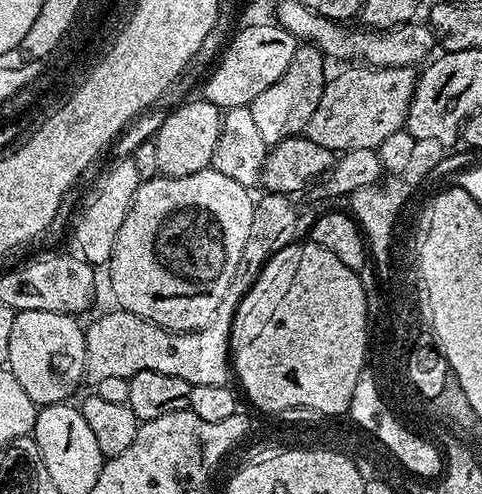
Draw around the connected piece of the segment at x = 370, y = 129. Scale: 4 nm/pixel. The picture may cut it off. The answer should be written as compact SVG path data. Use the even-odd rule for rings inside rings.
M348 66L345 72L329 79L324 86L322 102L310 118L306 135L310 142L343 154L363 148L379 149L390 134L401 131L408 123L408 111L416 89L418 72L411 68L374 68Z

